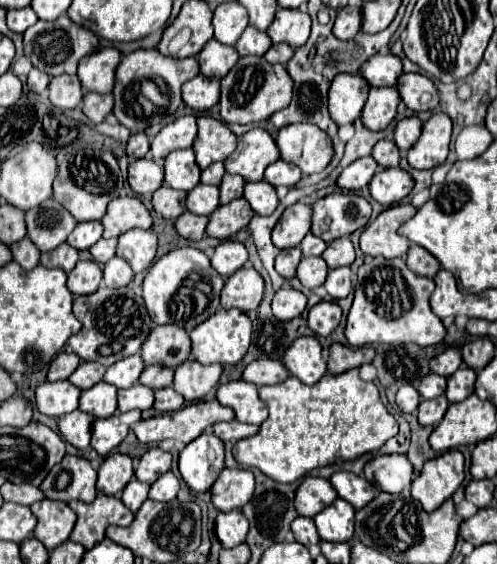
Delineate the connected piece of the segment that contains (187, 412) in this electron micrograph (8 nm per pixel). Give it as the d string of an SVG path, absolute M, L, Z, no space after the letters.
M209 400L209 402L189 404L177 412L161 414L149 420L139 420L131 426L131 430L143 444L161 442L165 438L189 444L215 422L221 420L229 422L233 418L235 414L231 408L221 406L217 400Z

